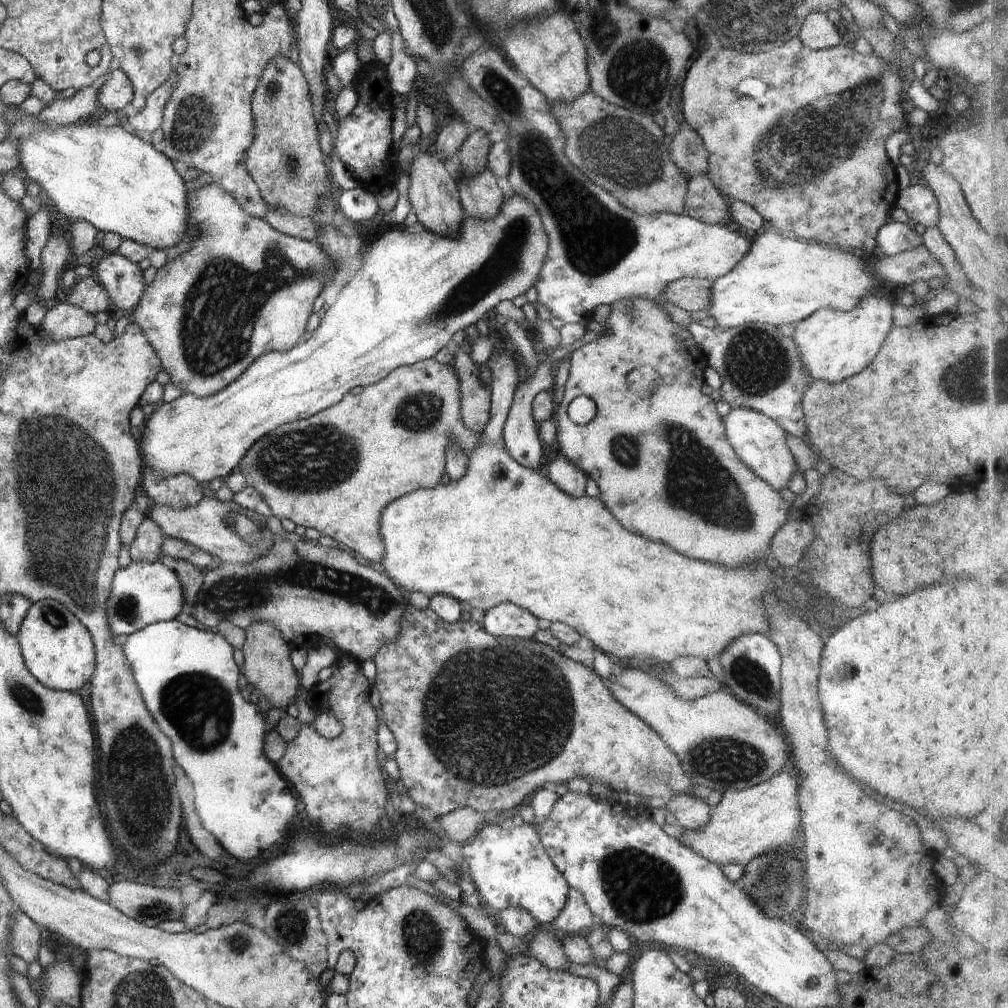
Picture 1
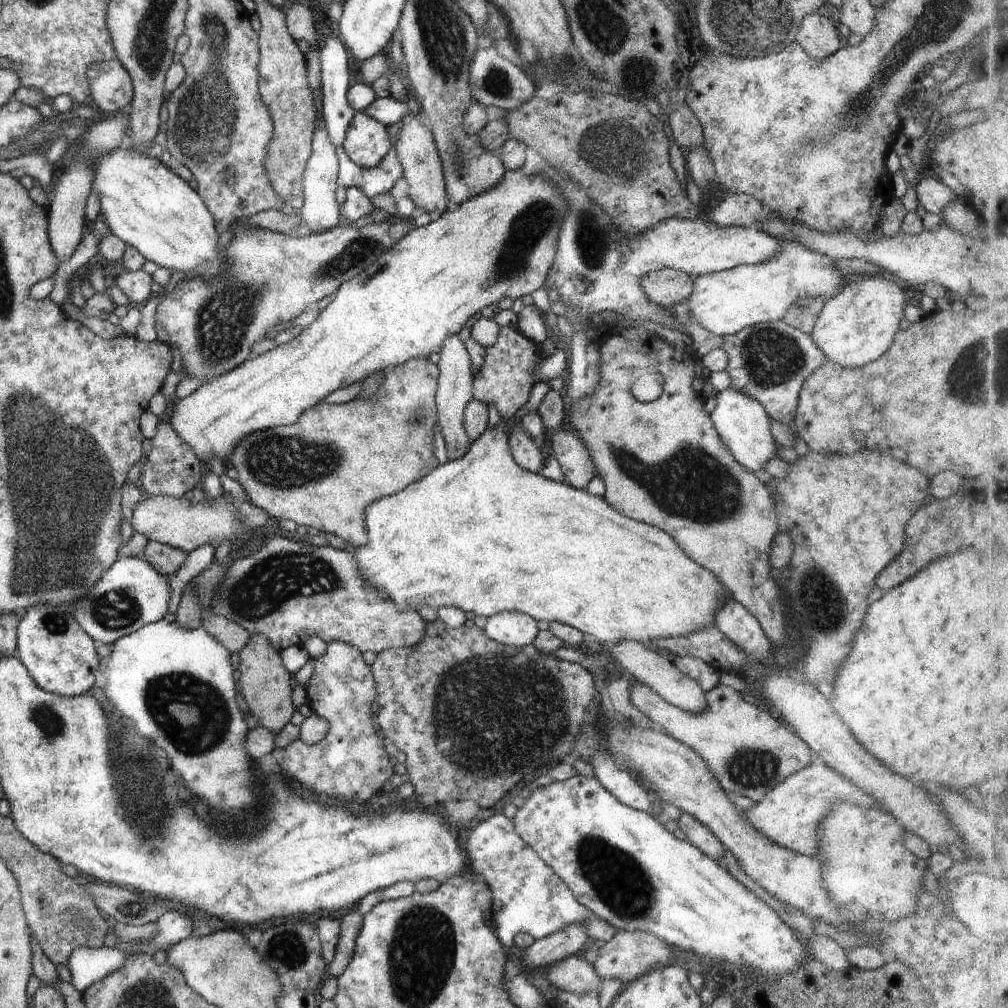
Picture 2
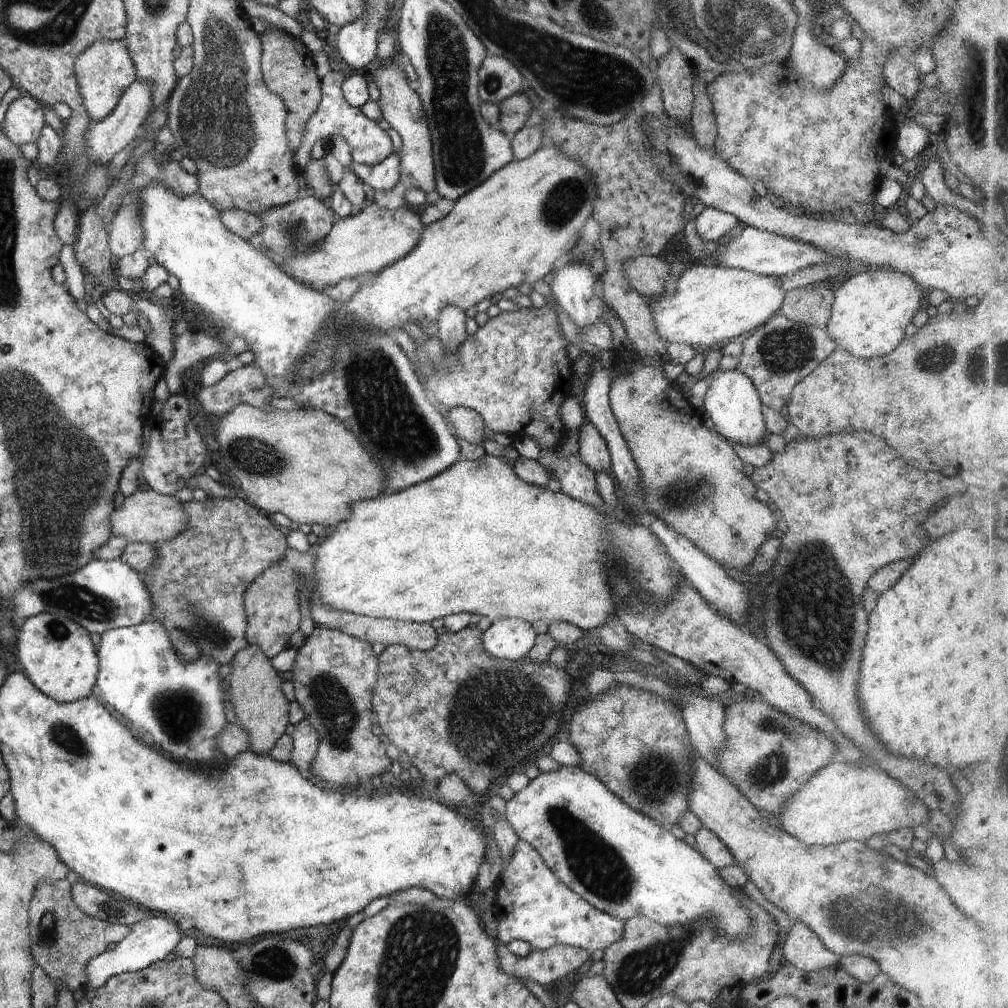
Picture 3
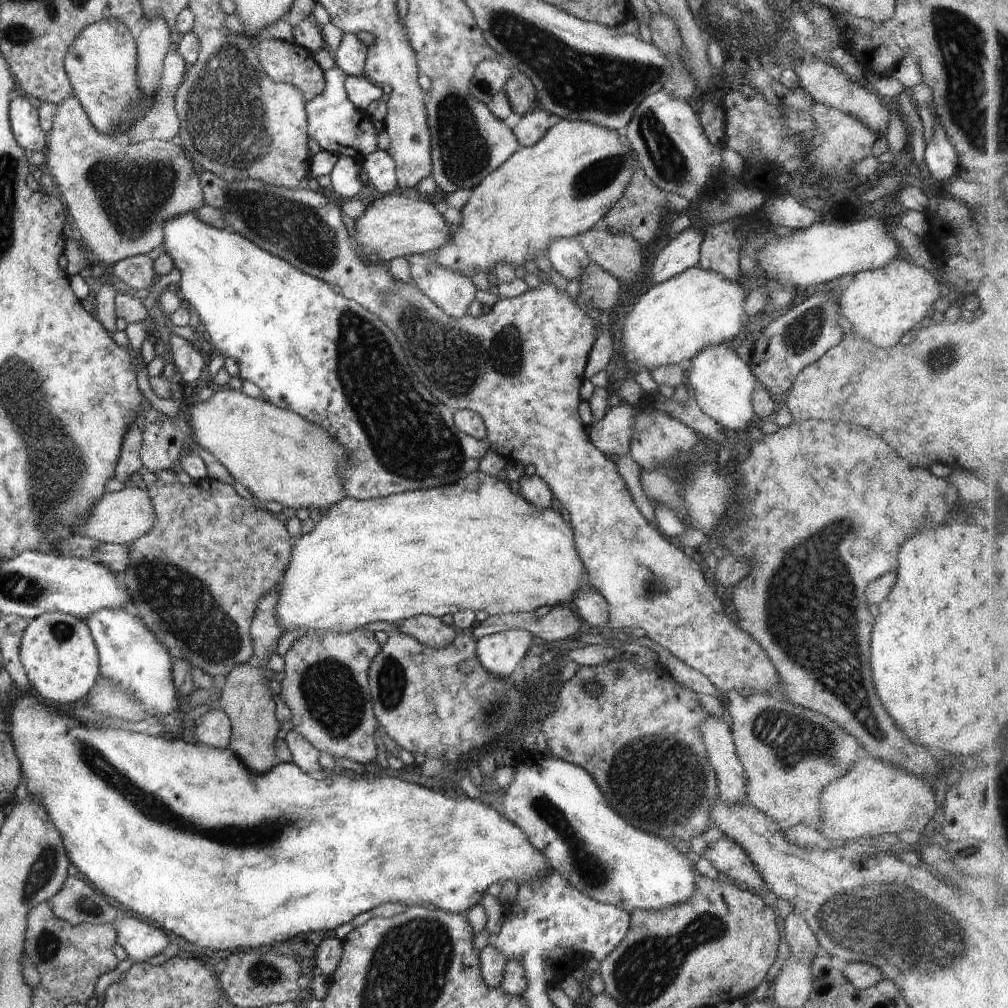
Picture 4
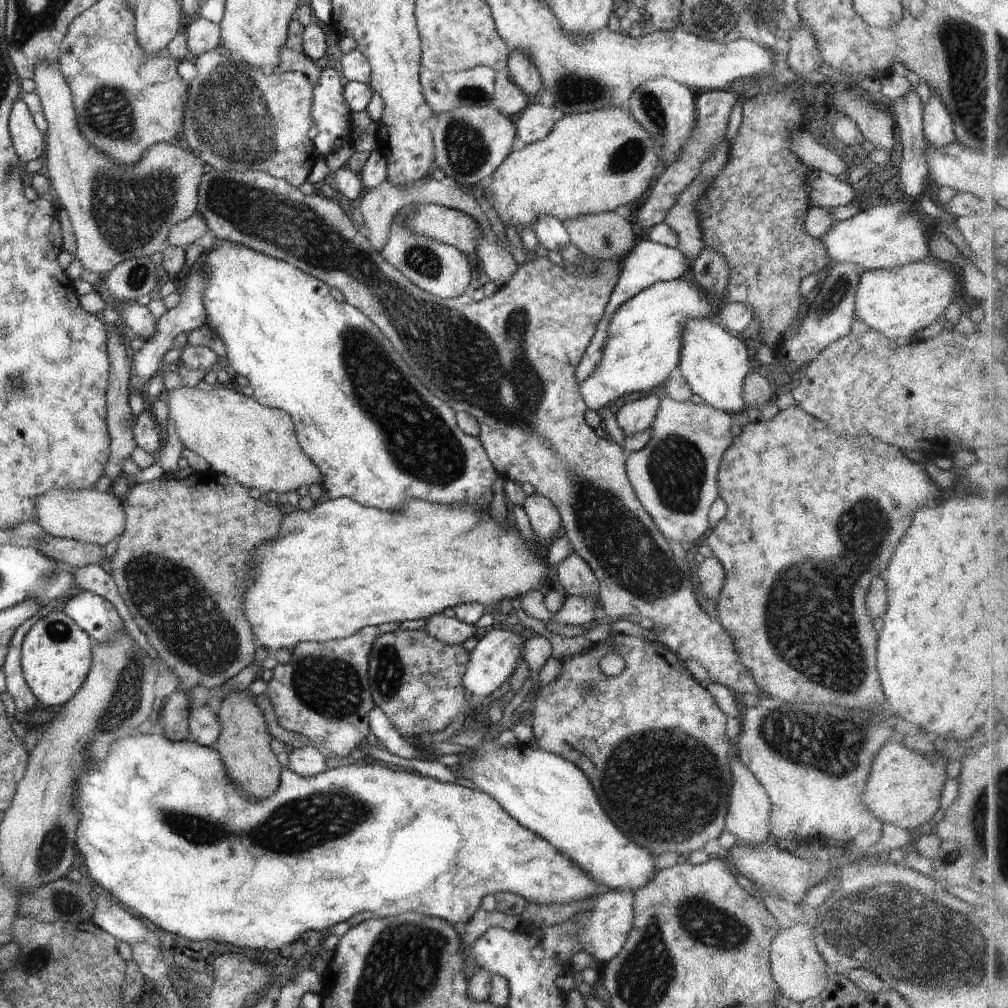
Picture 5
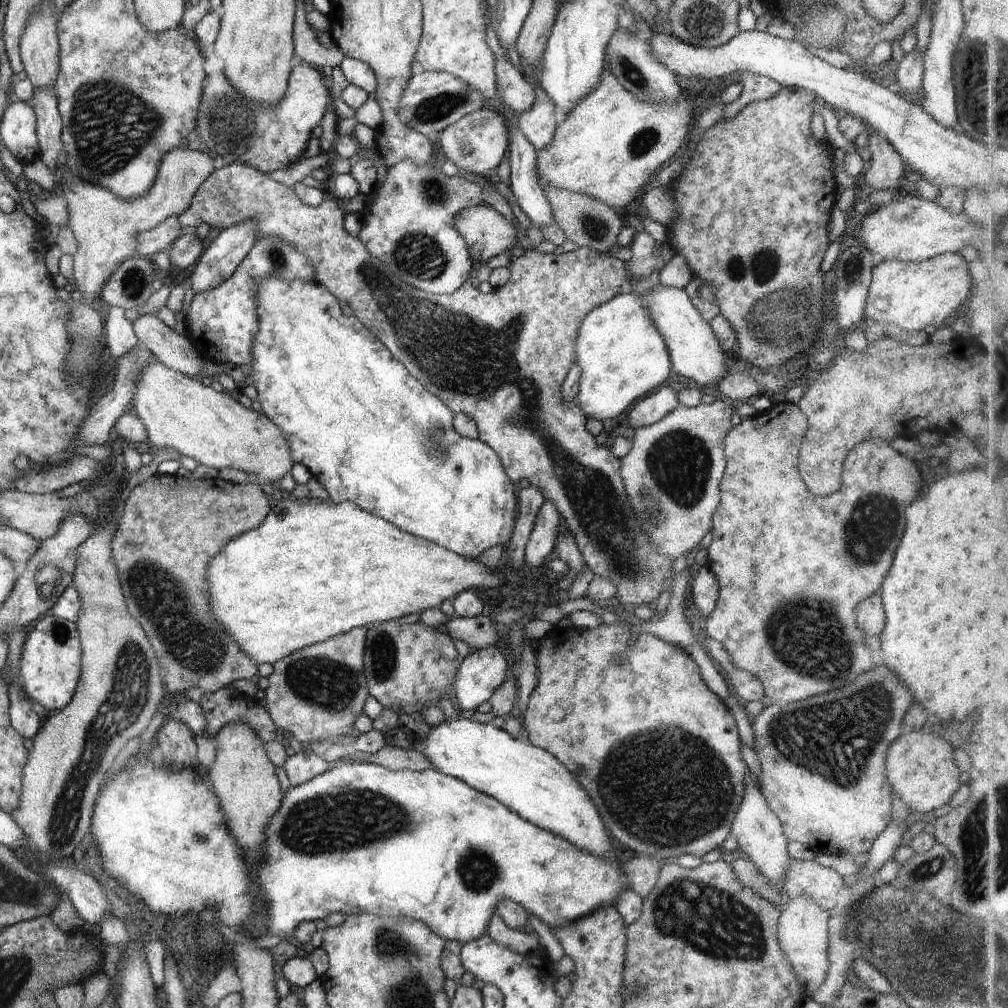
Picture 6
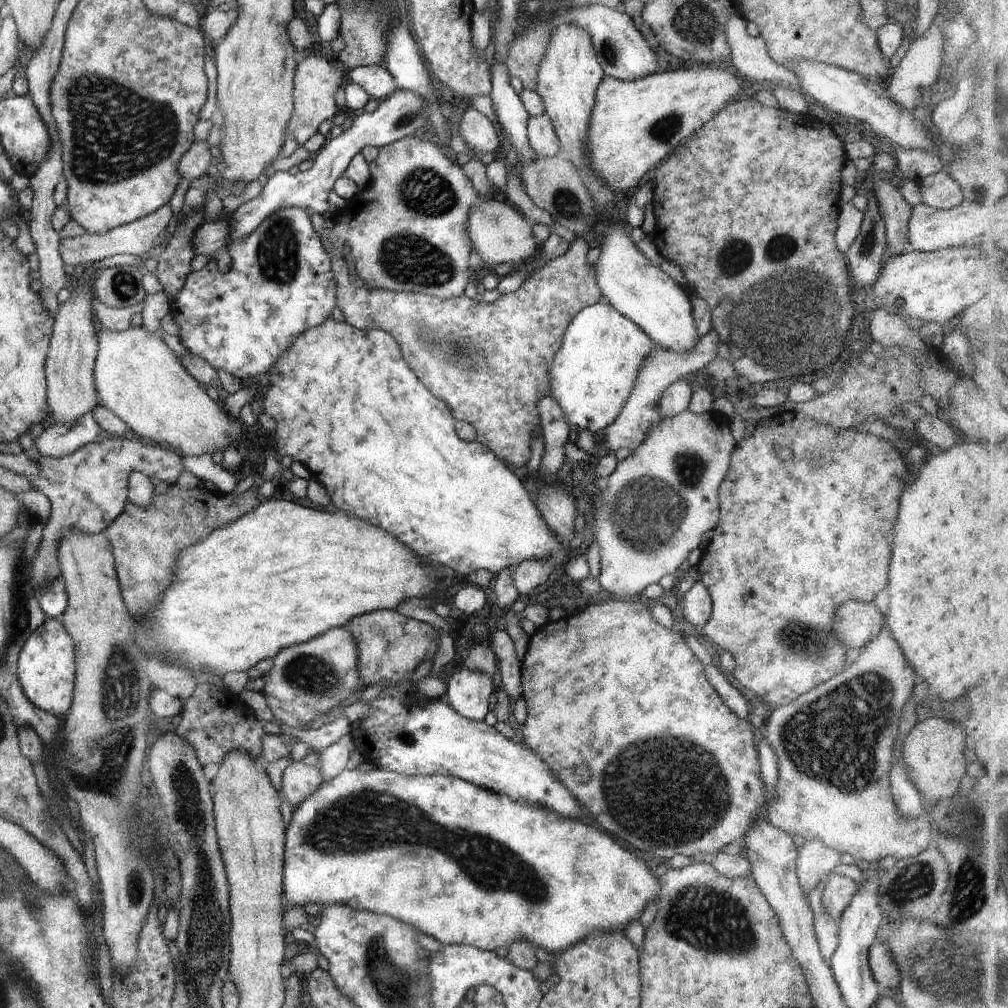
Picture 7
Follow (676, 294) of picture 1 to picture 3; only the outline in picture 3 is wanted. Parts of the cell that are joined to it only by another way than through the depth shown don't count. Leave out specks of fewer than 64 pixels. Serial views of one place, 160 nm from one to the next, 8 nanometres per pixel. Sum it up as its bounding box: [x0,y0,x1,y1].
[624,255,672,302]

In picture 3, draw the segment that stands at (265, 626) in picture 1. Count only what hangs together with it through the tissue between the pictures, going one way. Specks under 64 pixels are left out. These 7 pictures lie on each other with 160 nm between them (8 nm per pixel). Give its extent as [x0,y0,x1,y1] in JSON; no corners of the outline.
[229,645,290,755]

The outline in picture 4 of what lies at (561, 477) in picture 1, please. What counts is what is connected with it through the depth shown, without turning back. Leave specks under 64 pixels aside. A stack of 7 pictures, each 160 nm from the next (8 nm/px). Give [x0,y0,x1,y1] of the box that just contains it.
[586,402,635,461]

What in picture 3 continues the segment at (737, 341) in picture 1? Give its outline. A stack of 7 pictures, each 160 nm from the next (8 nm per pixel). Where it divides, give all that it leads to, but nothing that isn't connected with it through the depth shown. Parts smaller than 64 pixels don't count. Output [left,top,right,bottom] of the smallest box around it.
[736,314,837,413]

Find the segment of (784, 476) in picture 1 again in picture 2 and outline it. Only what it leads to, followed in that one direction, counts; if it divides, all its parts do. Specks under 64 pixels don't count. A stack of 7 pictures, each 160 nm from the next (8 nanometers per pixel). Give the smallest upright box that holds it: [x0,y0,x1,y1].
[709,386,779,473]

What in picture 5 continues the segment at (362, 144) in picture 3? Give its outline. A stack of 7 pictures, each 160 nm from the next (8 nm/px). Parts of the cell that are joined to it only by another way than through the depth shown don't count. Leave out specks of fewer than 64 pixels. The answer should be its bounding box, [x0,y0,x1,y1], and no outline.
[311,68,354,157]

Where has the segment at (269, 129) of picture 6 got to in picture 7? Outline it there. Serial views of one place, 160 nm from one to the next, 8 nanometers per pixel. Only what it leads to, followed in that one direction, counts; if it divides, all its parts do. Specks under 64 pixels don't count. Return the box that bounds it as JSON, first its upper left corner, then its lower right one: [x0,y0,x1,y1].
[285,52,346,146]

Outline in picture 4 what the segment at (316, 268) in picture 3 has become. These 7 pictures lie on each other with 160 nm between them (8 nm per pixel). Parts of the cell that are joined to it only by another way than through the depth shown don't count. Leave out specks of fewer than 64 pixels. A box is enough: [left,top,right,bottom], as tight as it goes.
[352,194,452,264]

